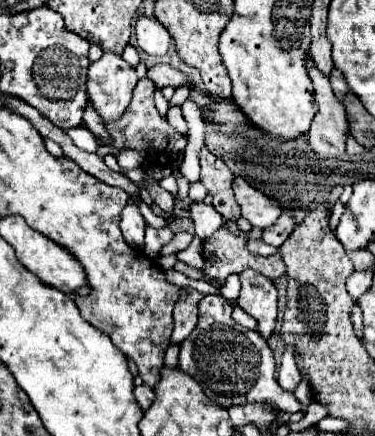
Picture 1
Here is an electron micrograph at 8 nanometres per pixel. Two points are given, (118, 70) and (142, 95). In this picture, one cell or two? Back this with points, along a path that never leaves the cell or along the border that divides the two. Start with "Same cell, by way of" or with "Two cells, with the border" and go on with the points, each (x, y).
Two cells, with the border (103, 124), (117, 121), (124, 114), (125, 108), (131, 102), (133, 90), (140, 79)

